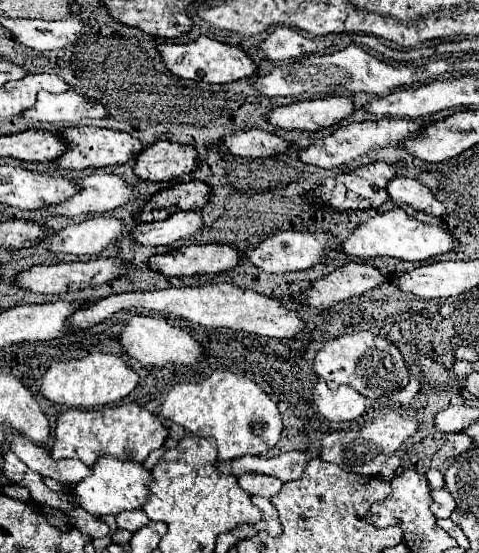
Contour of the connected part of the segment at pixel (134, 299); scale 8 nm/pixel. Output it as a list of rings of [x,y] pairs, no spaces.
[[[212,283],[204,287],[178,287],[178,289],[160,289],[160,291],[138,291],[138,293],[120,293],[120,295],[110,295],[104,299],[94,301],[86,309],[74,313],[70,317],[70,325],[74,331],[88,329],[104,319],[110,319],[118,311],[160,311],[160,313],[170,313],[174,317],[188,319],[192,323],[204,325],[204,327],[228,327],[236,331],[248,331],[254,335],[264,335],[264,337],[294,337],[298,335],[306,321],[298,315],[298,311],[292,311],[284,305],[282,299],[274,299],[268,295],[262,295],[258,291],[250,289],[240,289],[230,283]]]

